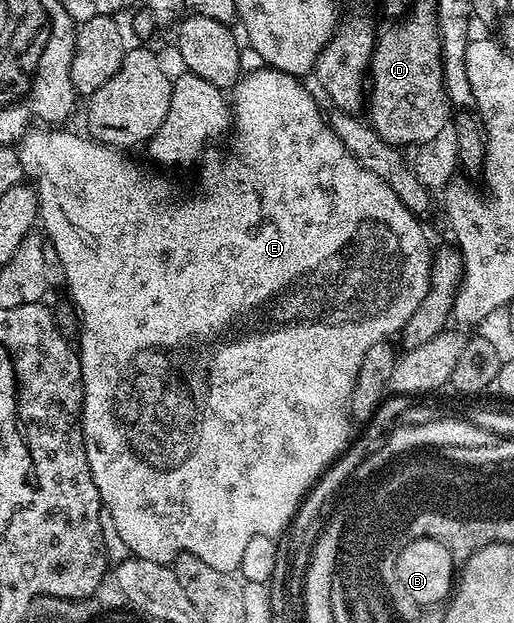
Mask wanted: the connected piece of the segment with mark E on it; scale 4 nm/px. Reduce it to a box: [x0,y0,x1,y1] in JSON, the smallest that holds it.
[38,69,432,573]

